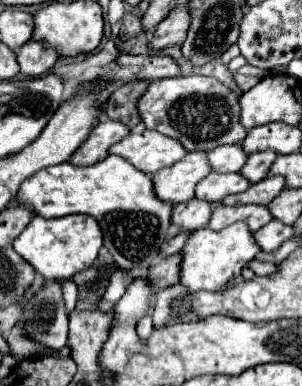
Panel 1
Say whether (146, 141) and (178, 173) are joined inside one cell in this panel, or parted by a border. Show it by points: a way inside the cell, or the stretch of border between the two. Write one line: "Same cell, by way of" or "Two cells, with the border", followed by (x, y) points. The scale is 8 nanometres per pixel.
Two cells, with the border (152, 175), (155, 175), (155, 172), (163, 168), (179, 163), (187, 156), (188, 152)

